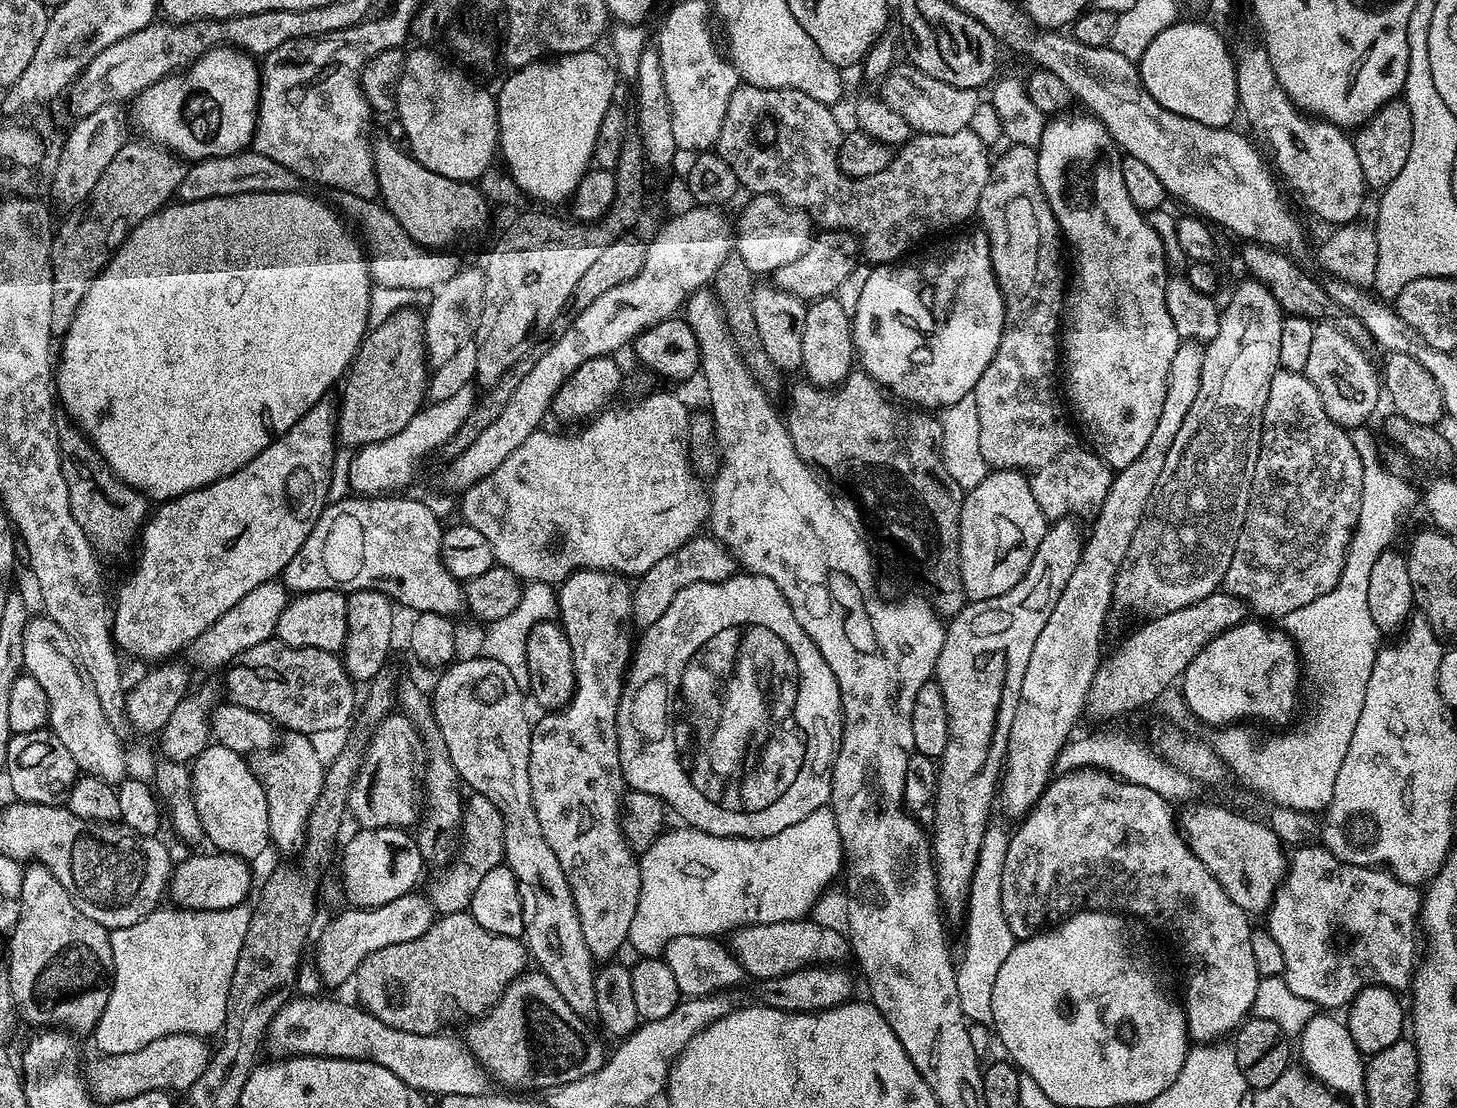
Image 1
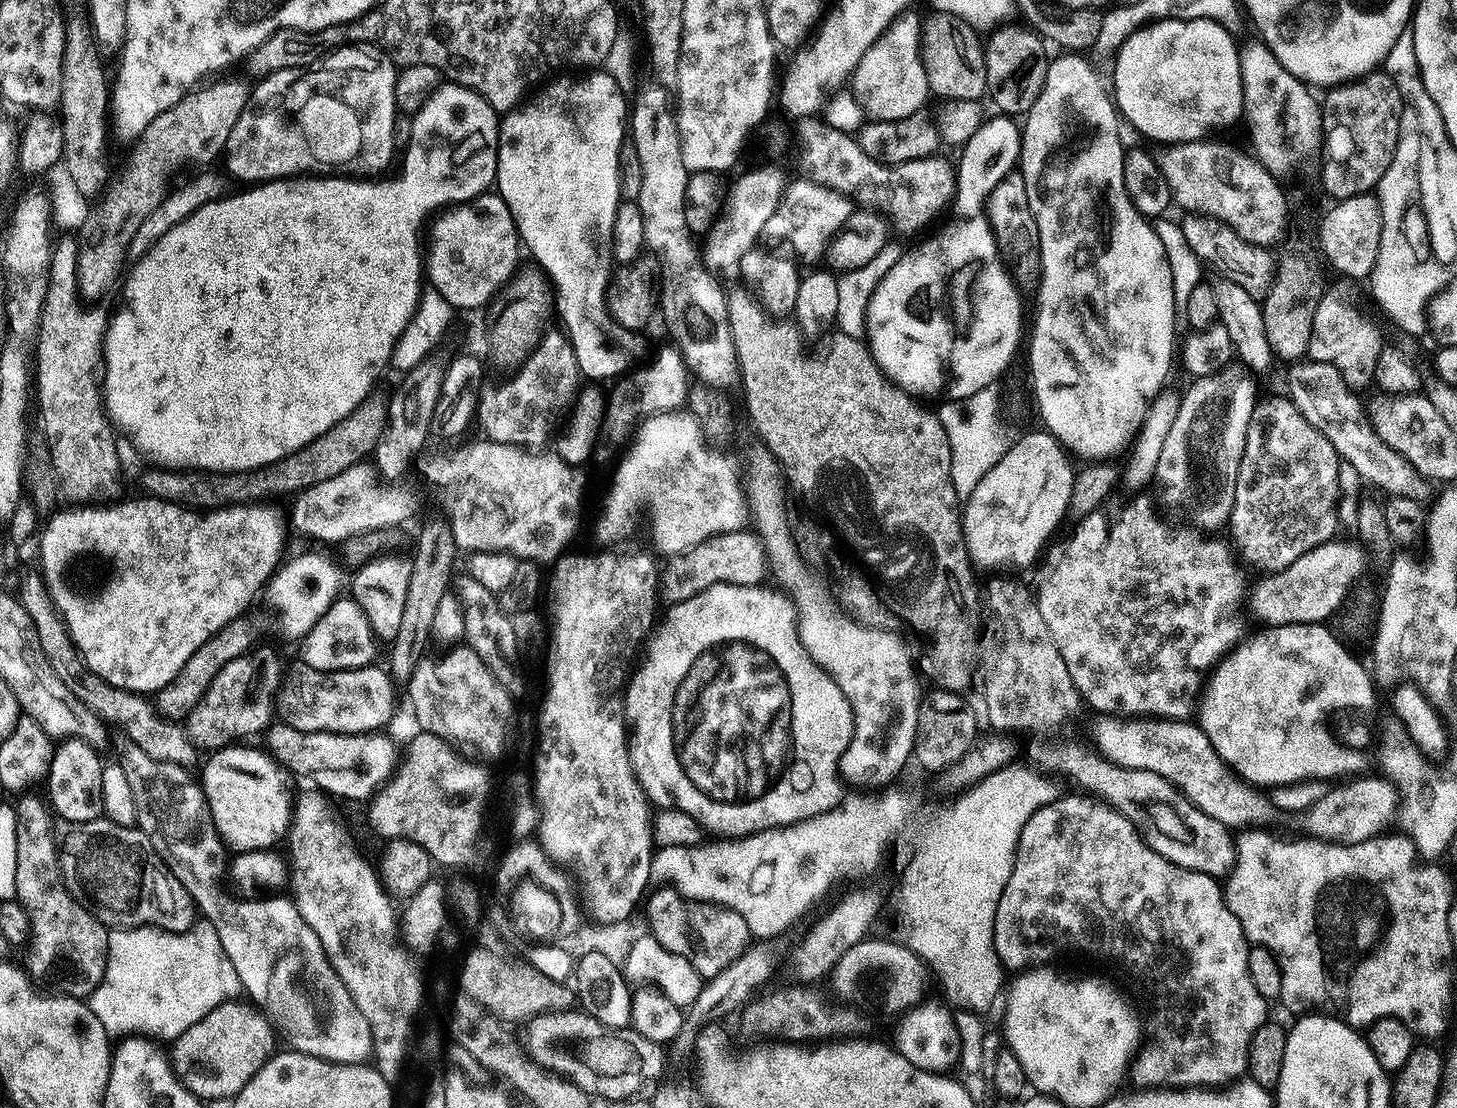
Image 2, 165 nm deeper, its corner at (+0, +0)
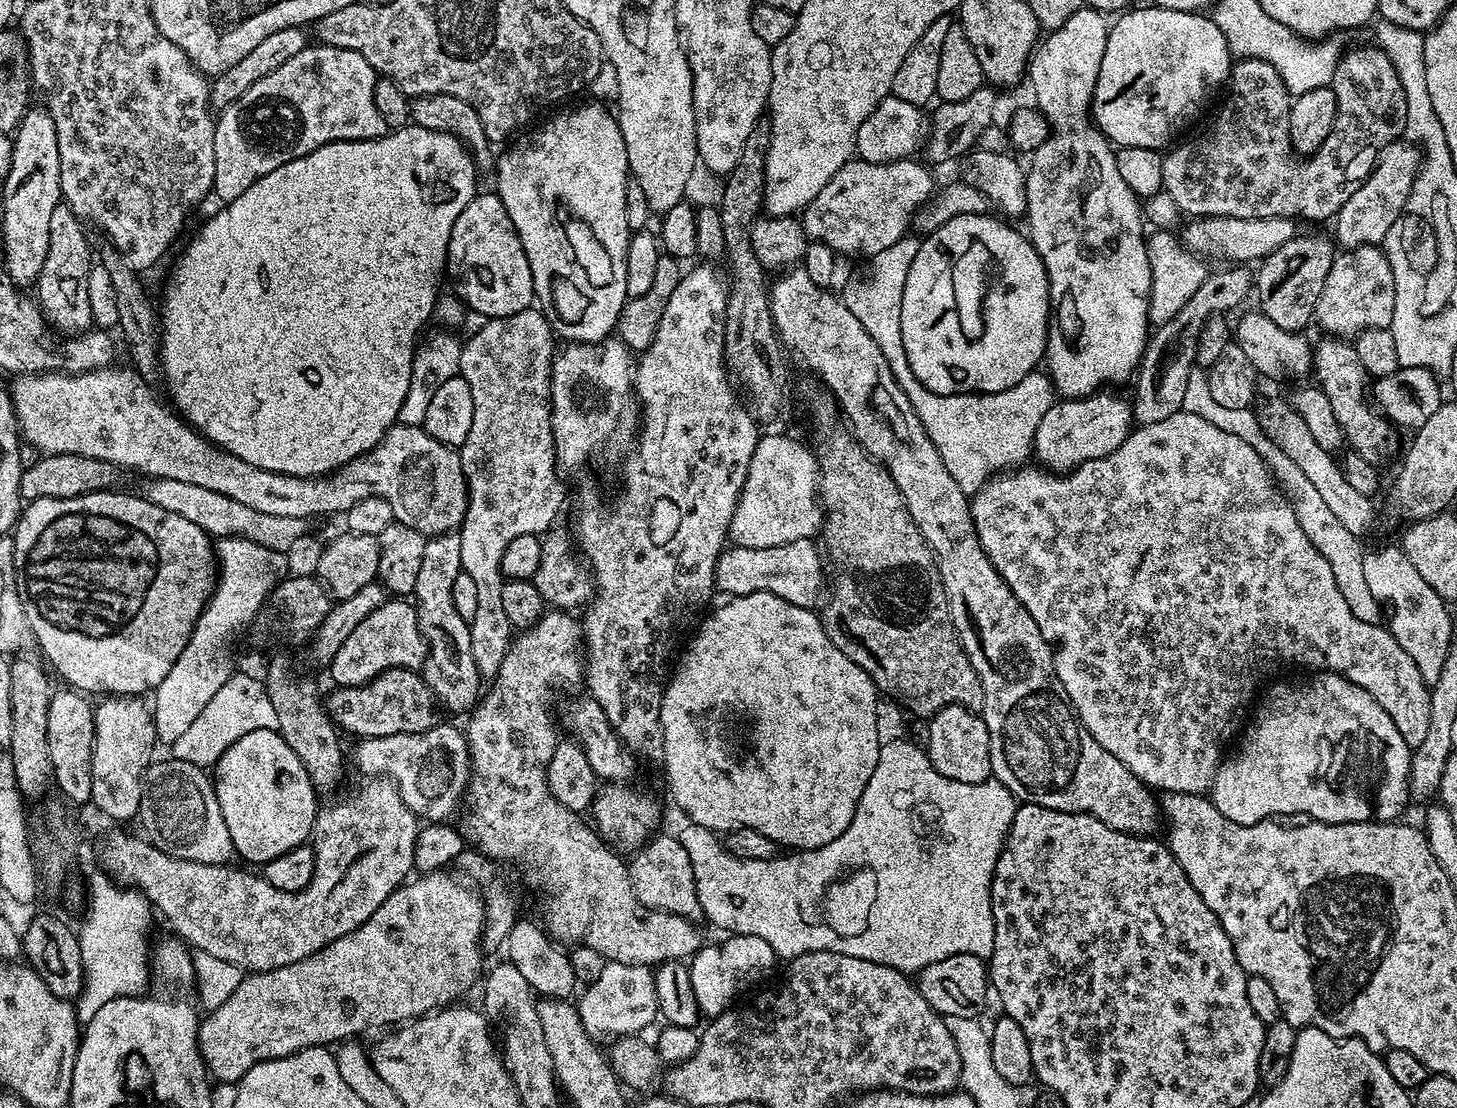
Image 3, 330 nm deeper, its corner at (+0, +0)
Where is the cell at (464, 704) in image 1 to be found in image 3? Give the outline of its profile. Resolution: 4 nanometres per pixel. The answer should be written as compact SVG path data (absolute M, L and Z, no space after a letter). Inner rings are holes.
M445 534L425 539L424 545L426 554L422 554L422 566L418 566L414 593L416 621L428 646L422 675L441 709L467 713L482 695L482 677L470 652L469 621L463 620L454 607L454 582L462 570L462 542L459 535Z

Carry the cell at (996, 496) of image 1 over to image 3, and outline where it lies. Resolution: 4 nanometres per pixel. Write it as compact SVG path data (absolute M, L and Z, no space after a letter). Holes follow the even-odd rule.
M1101 390L1091 396L1060 398L1038 422L1032 450L1037 465L1053 474L1067 474L1080 464L1106 454L1114 454L1134 427L1132 405L1127 399L1115 396L1115 391Z

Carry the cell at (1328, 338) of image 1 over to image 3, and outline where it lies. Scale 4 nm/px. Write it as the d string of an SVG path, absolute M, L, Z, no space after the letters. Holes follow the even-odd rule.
M1367 244L1341 251L1326 274L1322 294L1318 294L1315 323L1320 323L1329 337L1355 338L1371 328L1391 328L1393 318L1394 270L1390 270L1383 247Z

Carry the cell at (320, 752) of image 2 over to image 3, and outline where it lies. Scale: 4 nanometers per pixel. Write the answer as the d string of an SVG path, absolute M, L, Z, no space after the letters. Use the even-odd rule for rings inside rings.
M437 723L430 730L414 734L390 734L389 736L369 736L361 739L356 748L356 764L368 778L387 778L400 787L402 802L424 822L448 822L453 818L456 807L461 807L468 791L468 781L472 778L472 760L468 756L468 738L452 724Z

